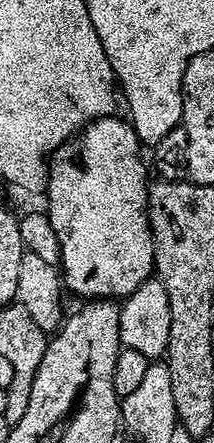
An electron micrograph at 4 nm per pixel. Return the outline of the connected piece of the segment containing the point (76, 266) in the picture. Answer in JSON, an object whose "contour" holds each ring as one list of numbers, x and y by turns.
{"contour":[[119,115,110,117,98,117,97,120,84,125,71,140,59,146,49,158,47,170,47,206,45,212,49,223,53,223,53,231,57,231,57,243,61,243,61,281,68,290,70,288,83,299,126,299,141,283,145,283,152,276,155,267,155,240,151,234,151,223,147,220,147,191,149,188,149,176,147,169,143,166,143,157,139,154,141,139,135,133,130,120,119,118]]}

